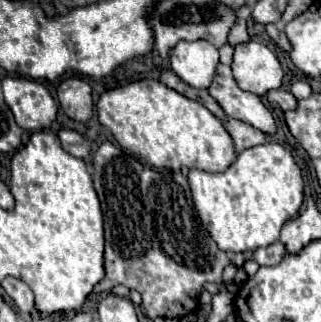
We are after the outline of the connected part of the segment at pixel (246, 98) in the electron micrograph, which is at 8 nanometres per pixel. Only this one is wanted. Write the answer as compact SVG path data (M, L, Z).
M219 64L215 72L215 80L209 86L209 94L221 104L221 108L227 112L227 116L245 122L265 134L275 134L277 124L271 116L271 112L265 108L259 96L243 92L237 82L233 80L231 68Z

